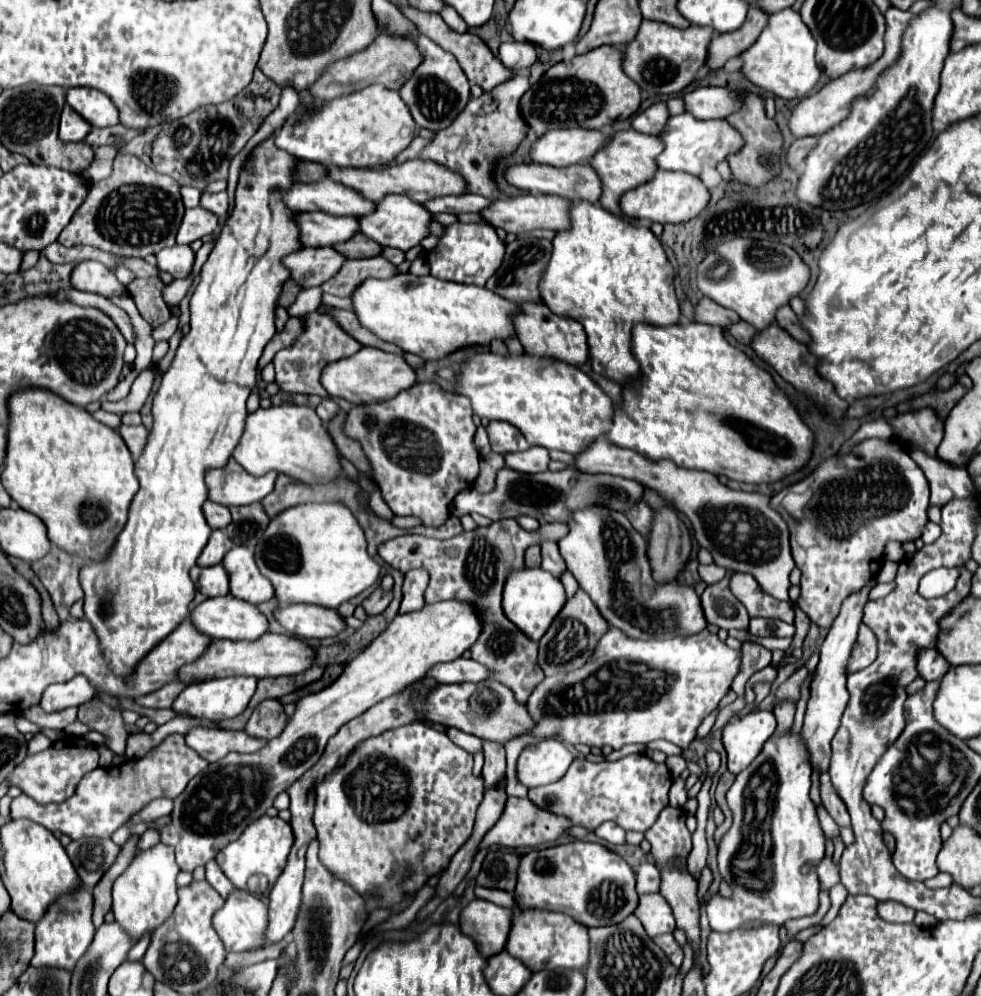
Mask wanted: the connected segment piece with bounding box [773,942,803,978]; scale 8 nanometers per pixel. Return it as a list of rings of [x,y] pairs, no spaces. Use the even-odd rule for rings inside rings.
[[[789,942],[785,948],[783,948],[783,954],[779,956],[775,968],[773,968],[773,974],[779,974],[779,978],[783,976],[783,972],[787,972],[787,968],[799,958],[799,952],[801,952],[801,946],[799,942]]]

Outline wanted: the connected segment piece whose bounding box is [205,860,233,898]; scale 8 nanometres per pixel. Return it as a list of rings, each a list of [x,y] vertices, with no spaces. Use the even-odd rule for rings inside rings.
[[[211,860],[211,862],[205,866],[205,870],[207,870],[207,882],[209,882],[223,898],[233,892],[233,884],[227,880],[227,876],[221,872],[221,868],[217,866],[215,860]]]

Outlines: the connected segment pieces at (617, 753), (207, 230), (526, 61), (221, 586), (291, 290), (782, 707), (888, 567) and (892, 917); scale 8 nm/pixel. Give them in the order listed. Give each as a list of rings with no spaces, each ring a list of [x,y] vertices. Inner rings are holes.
[[[629,744],[628,746],[624,746],[620,750],[613,750],[611,754],[606,756],[606,760],[616,761],[629,754],[643,753],[646,751],[646,749],[647,749],[647,746],[643,744]]]
[[[197,206],[185,212],[181,228],[177,232],[177,244],[191,244],[193,240],[199,240],[207,234],[213,234],[217,228],[219,220],[215,222],[215,214],[211,214],[209,210]]]
[[[505,42],[499,48],[499,60],[511,70],[529,68],[537,60],[535,46],[531,42]]]
[[[221,564],[215,566],[199,567],[195,565],[190,570],[190,577],[201,594],[207,598],[227,596],[229,594],[229,578]]]
[[[289,280],[289,282],[285,284],[285,288],[283,288],[283,292],[281,292],[279,306],[289,308],[289,306],[295,302],[295,298],[297,298],[297,294],[299,294],[299,292],[301,292],[301,286],[299,286],[299,284],[295,284],[295,280]]]
[[[785,702],[785,704],[779,704],[773,714],[777,716],[777,728],[773,732],[773,736],[783,736],[787,734],[787,730],[791,728],[793,724],[793,716],[795,716],[795,706],[791,702]]]
[[[887,562],[881,566],[877,580],[879,582],[893,582],[895,580],[895,572],[897,572],[897,564],[895,562]]]
[[[879,902],[877,914],[883,920],[895,922],[895,924],[907,924],[907,922],[913,922],[913,918],[915,918],[915,910],[903,906],[899,902]]]

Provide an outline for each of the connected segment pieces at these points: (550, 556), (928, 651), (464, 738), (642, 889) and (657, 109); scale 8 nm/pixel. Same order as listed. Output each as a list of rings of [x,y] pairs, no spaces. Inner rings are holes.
[[[543,542],[543,544],[541,544],[541,556],[543,556],[541,568],[547,570],[547,572],[551,572],[553,576],[561,578],[563,572],[567,570],[567,566],[565,566],[563,556],[559,554],[557,544],[555,544],[555,542]]]
[[[921,648],[917,652],[917,672],[923,680],[941,680],[949,670],[947,660],[935,648]]]
[[[449,728],[447,730],[447,736],[457,744],[457,746],[461,746],[463,750],[467,750],[467,752],[481,752],[481,740],[479,738],[475,738],[475,736],[471,736],[471,734],[463,734],[463,732],[459,732],[459,730],[455,730],[455,728]]]
[[[645,862],[637,868],[637,894],[651,894],[651,892],[659,892],[659,884],[661,884],[661,874],[659,868],[651,862]]]
[[[657,102],[653,106],[649,106],[647,110],[639,112],[631,126],[637,130],[637,132],[643,132],[643,134],[661,134],[665,124],[669,120],[669,110],[667,110],[667,104],[665,102]]]

